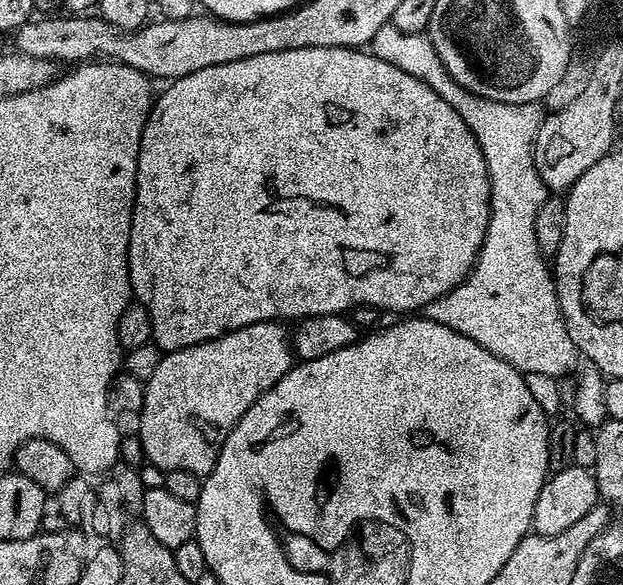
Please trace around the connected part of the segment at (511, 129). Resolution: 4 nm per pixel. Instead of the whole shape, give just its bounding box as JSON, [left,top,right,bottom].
[371,21,579,377]

